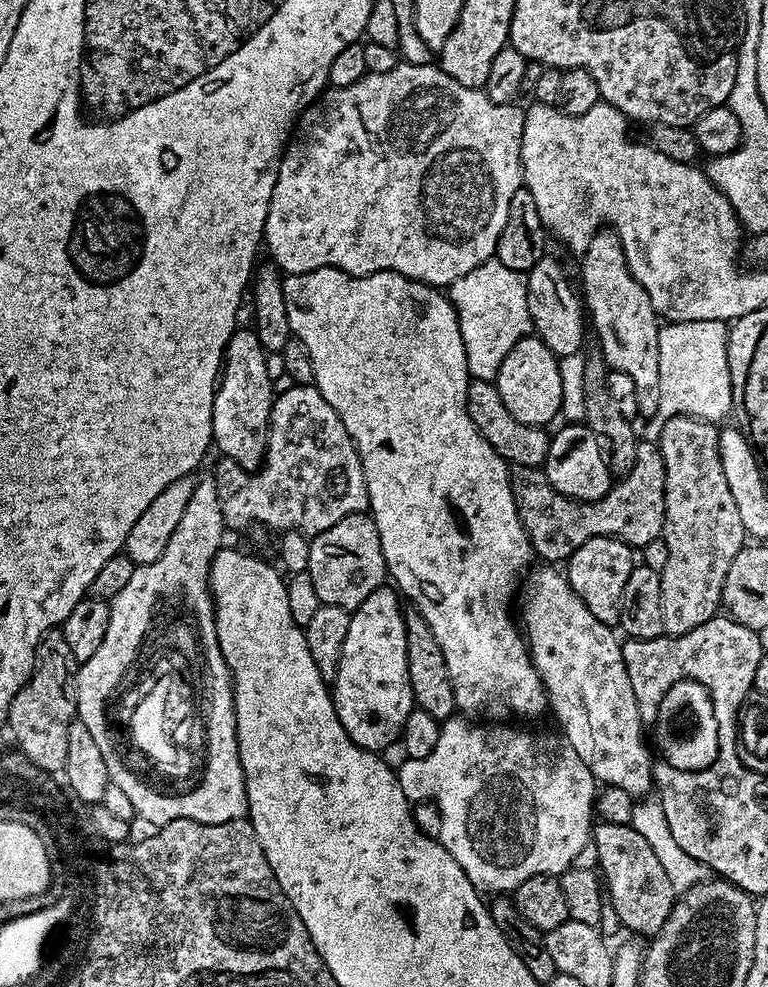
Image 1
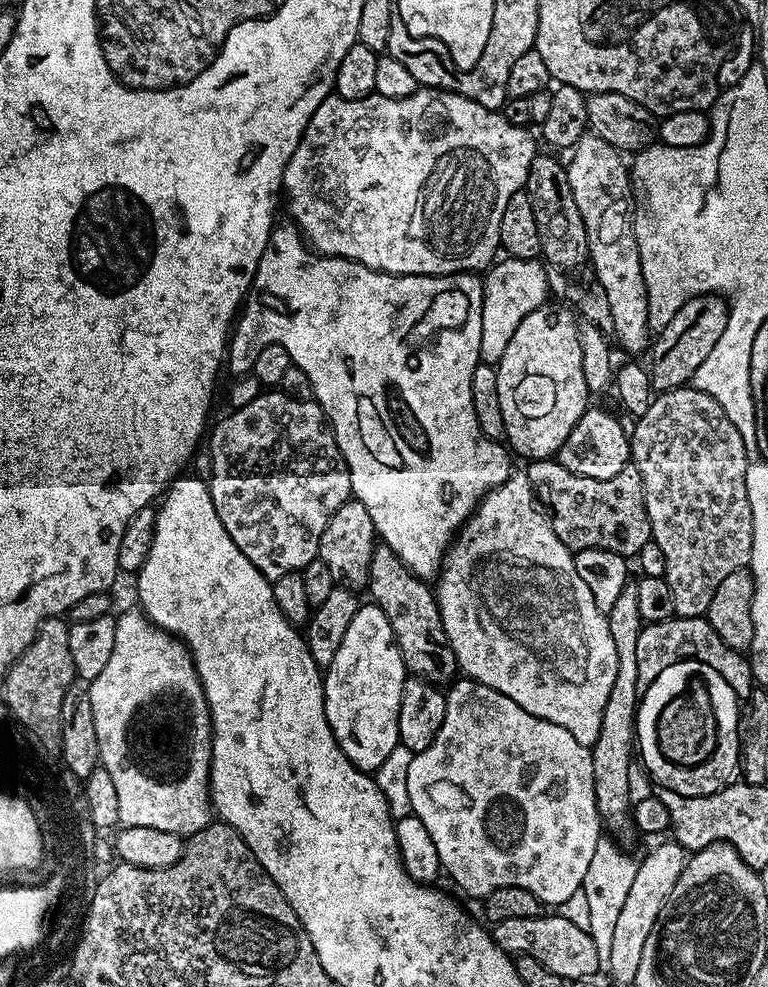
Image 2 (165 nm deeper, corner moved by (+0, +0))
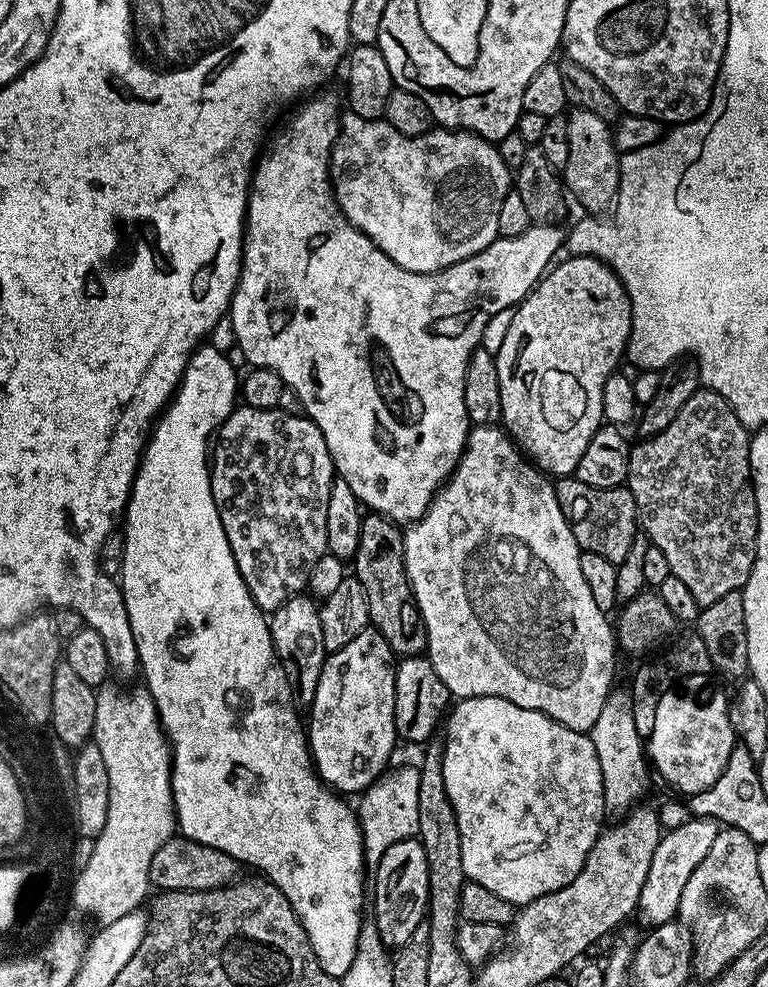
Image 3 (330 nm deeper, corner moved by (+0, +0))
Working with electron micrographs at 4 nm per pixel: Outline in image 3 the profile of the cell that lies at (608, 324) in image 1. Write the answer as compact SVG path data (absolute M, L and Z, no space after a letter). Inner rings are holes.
M573 107L567 113L570 154L562 170L562 180L571 199L581 204L588 214L604 214L616 203L619 192L619 164L621 153L616 151L612 141L613 129L610 124L588 109Z

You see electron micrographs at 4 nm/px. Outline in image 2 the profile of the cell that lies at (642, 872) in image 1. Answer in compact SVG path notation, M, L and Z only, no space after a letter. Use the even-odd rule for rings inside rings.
M629 582L618 594L614 610L606 613L610 626L610 638L614 638L614 651L618 653L618 674L610 698L606 698L606 710L602 710L602 727L598 738L590 746L594 766L594 798L598 806L601 825L609 833L631 831L633 827L633 803L630 794L630 766L634 762L636 742L636 712L639 710L642 690L638 686L638 634L643 630L644 619L638 614L638 590Z

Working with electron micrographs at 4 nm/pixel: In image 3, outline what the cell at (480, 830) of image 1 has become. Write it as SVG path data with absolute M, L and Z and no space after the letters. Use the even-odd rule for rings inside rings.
M466 696L457 699L447 713L446 728L447 724L448 733L442 739L440 754L442 780L446 782L450 806L454 806L454 818L458 818L458 834L462 834L462 870L465 881L486 886L486 890L494 890L498 898L506 898L506 902L517 906L534 902L546 894L554 894L554 890L562 890L562 886L570 886L570 882L578 878L594 842L606 827L602 770L599 769L598 756L590 736L570 730L538 710L526 710L522 706L514 706L514 702L506 702L506 698L493 696Z

